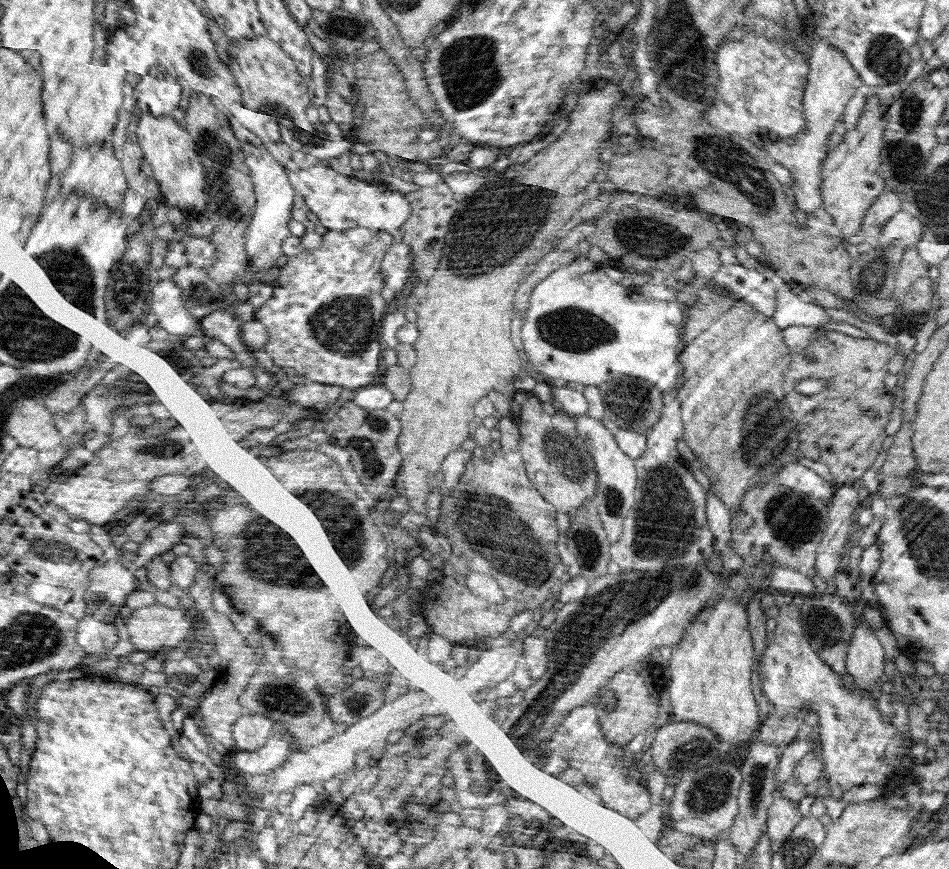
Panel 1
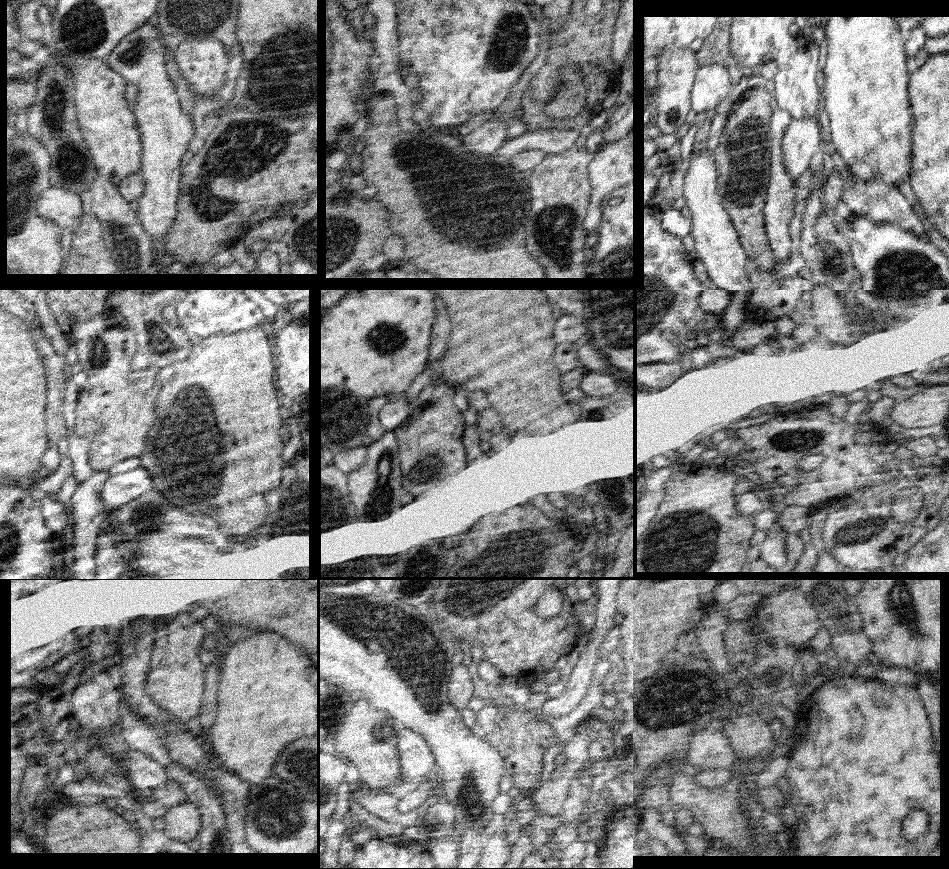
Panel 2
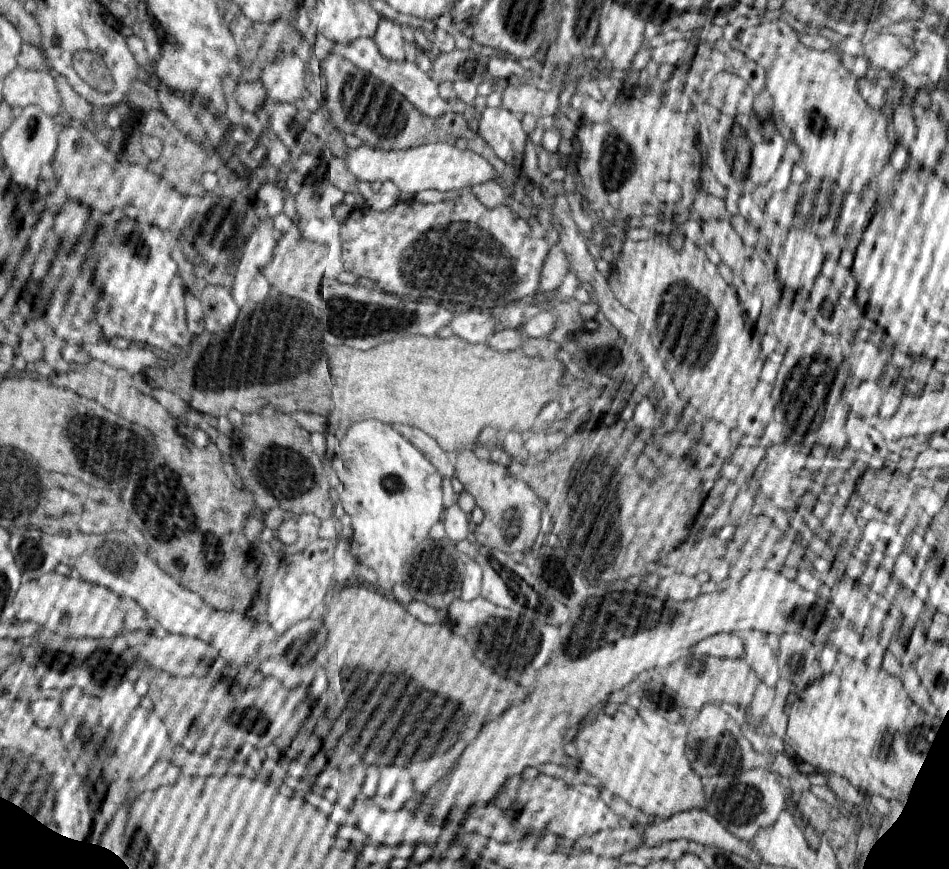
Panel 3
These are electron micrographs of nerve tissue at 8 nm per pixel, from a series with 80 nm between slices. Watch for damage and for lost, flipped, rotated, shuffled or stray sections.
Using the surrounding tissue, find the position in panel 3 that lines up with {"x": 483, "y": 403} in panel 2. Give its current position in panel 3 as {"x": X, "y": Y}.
{"x": 493, "y": 436}

